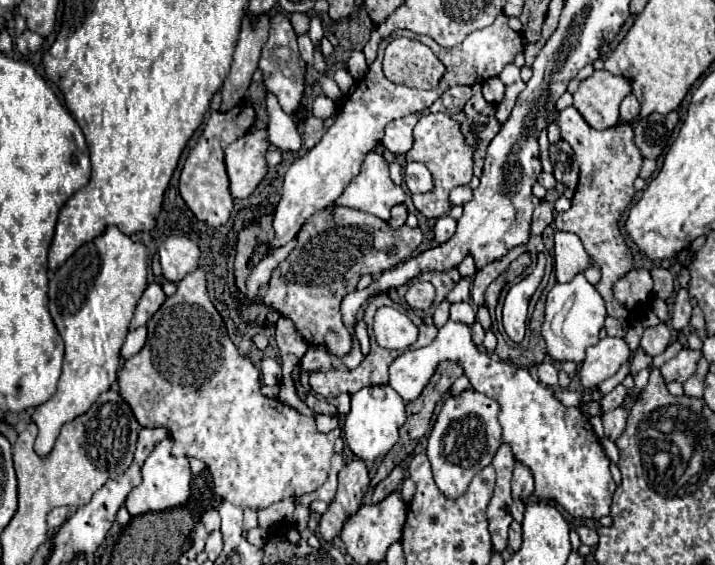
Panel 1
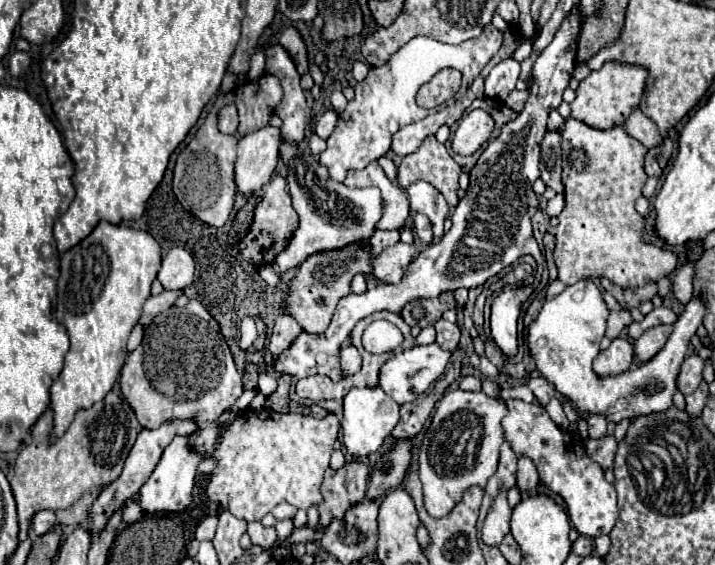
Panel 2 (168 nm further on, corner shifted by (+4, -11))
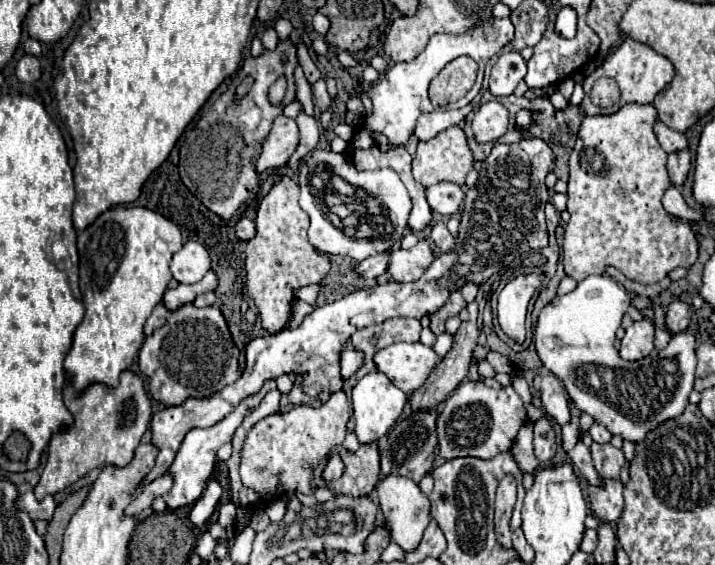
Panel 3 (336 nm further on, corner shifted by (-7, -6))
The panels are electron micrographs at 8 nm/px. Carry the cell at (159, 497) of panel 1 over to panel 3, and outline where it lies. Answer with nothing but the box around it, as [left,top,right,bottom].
[164,380,276,508]

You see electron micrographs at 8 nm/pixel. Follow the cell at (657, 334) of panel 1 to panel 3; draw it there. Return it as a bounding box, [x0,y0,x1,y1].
[666,300,694,334]

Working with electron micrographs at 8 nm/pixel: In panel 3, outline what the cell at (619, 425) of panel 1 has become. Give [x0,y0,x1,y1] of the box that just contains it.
[590,442,626,478]

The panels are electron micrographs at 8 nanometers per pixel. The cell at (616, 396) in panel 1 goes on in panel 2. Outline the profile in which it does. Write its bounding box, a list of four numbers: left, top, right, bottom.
[587,415,607,439]

